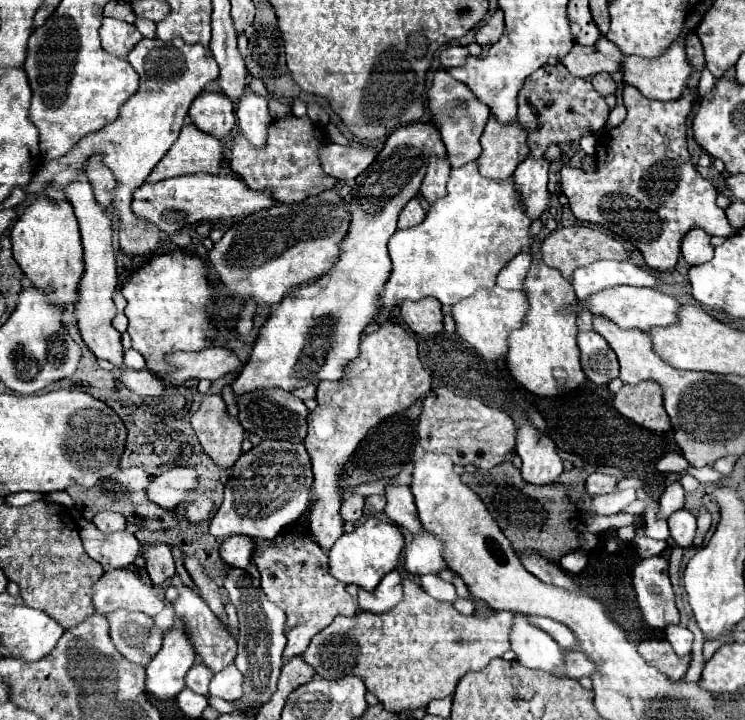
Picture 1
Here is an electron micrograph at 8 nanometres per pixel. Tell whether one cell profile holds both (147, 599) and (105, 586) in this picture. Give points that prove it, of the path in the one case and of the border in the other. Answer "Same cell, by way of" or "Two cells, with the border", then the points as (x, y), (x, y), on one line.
Same cell, by way of (133, 594)

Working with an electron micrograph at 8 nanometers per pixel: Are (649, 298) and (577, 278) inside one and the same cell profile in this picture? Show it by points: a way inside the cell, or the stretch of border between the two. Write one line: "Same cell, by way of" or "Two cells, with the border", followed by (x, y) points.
Two cells, with the border (579, 302), (586, 301), (586, 299), (591, 298), (592, 295), (599, 294), (600, 291), (605, 291), (606, 289), (620, 285), (659, 288)

